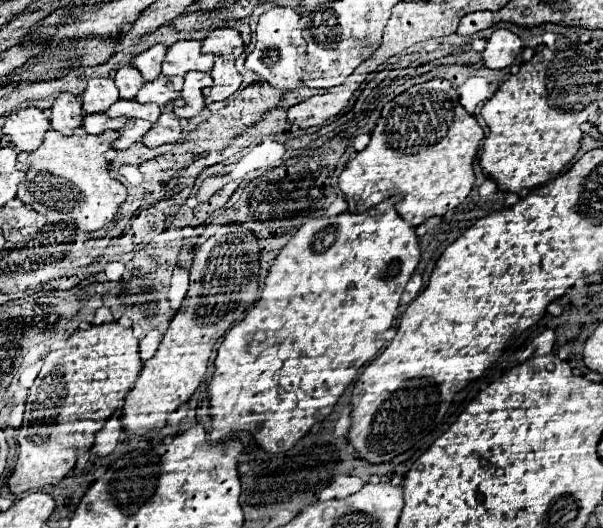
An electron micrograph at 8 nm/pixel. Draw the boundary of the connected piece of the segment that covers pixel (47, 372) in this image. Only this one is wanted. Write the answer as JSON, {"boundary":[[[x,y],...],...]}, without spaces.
{"boundary":[[[113,321],[75,331],[61,349],[45,355],[35,383],[27,389],[25,417],[23,425],[17,429],[17,435],[55,435],[63,439],[69,439],[69,435],[95,435],[103,427],[105,419],[121,407],[121,401],[135,383],[141,367],[143,363],[139,357],[139,339],[133,337],[129,327],[121,327],[117,321]]]}

